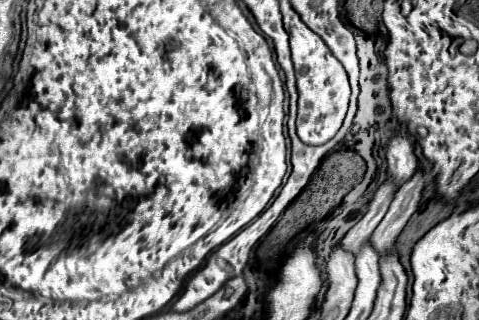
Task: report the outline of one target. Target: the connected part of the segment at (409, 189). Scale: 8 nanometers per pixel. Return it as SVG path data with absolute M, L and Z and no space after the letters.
M417 171L393 197L391 207L379 227L375 229L371 237L373 249L383 257L389 253L395 253L395 243L401 231L405 229L411 215L417 211L421 201L421 191L425 187L425 173Z

